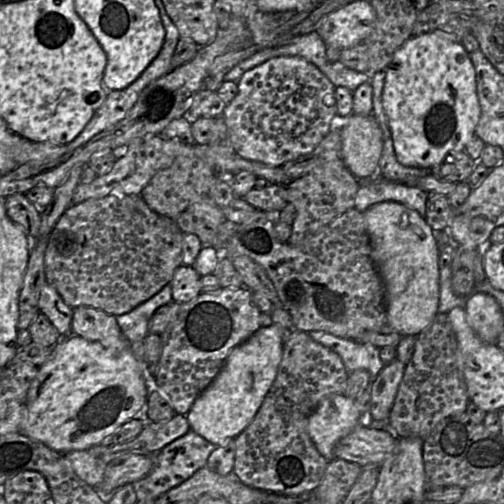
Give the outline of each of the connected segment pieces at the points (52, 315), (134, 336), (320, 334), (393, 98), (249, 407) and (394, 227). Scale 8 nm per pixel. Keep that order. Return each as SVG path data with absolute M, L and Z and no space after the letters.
M48 283L41 289L39 310L54 325L61 338L72 335L73 308L69 307L56 289Z
M165 285L156 295L132 311L116 316L122 336L129 342L142 341L149 334L149 321L155 311L172 302L171 285Z
M310 331L308 334L316 342L336 352L342 359L348 374L358 369L367 370L370 374L368 386L371 388L385 367L380 358L380 348L372 344L343 339L324 331Z
M425 32L409 37L384 69L381 101L400 164L432 168L451 151L464 150L480 118L475 69L461 42Z
M274 323L261 327L248 340L233 348L218 375L199 394L186 417L192 431L216 446L241 434L253 421L270 390L283 354L281 330Z
M394 201L372 205L363 215L371 243L371 257L384 287L387 323L402 336L417 337L432 323L439 308L439 248L433 230L417 211Z

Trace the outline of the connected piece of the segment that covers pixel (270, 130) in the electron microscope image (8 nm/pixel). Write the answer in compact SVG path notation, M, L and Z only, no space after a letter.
M279 56L246 71L237 82L238 91L226 105L222 117L235 152L242 158L271 167L282 167L300 156L312 153L334 127L335 86L311 62L299 56Z

